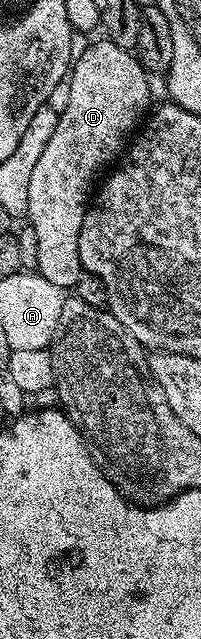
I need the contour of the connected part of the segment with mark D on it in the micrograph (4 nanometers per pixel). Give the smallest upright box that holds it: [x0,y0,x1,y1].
[26,41,154,288]

